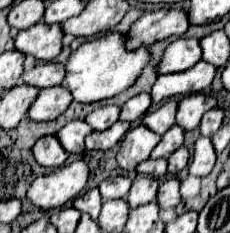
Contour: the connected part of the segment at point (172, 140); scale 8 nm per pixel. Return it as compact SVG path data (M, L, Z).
M174 125L162 135L162 141L152 151L152 157L170 157L182 143L184 143L184 129L180 125Z

